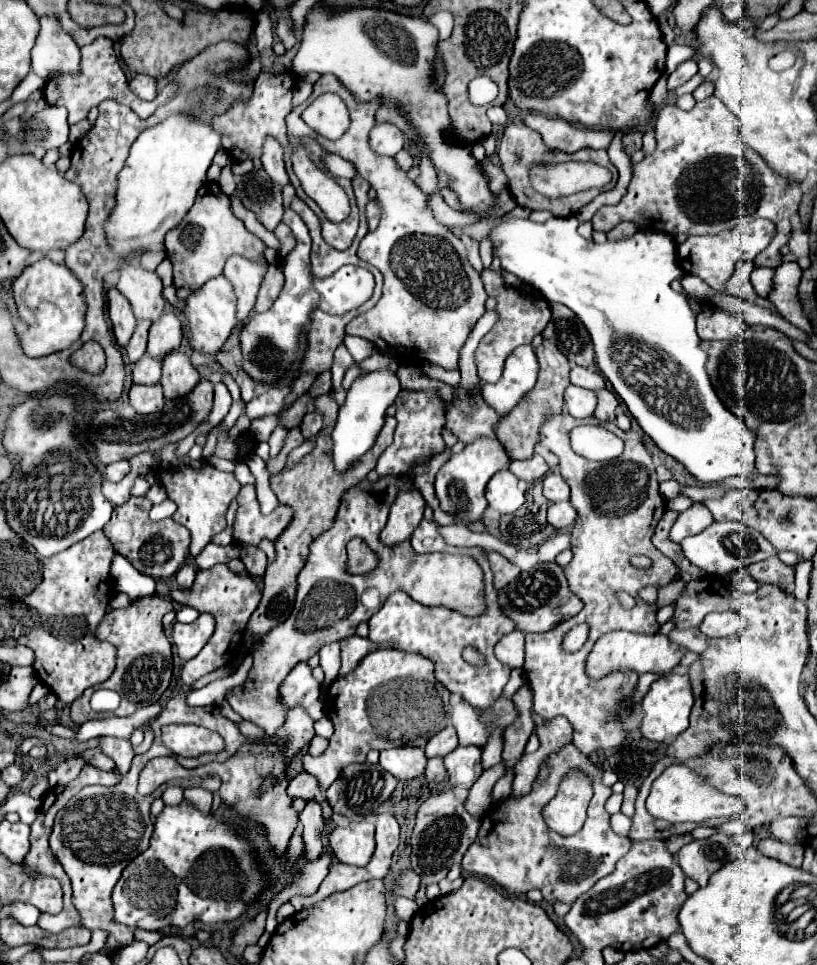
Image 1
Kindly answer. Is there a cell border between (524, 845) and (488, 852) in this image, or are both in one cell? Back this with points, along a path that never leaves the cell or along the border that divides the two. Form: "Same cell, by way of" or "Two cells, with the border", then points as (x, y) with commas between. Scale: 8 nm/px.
Same cell, by way of (506, 852)

